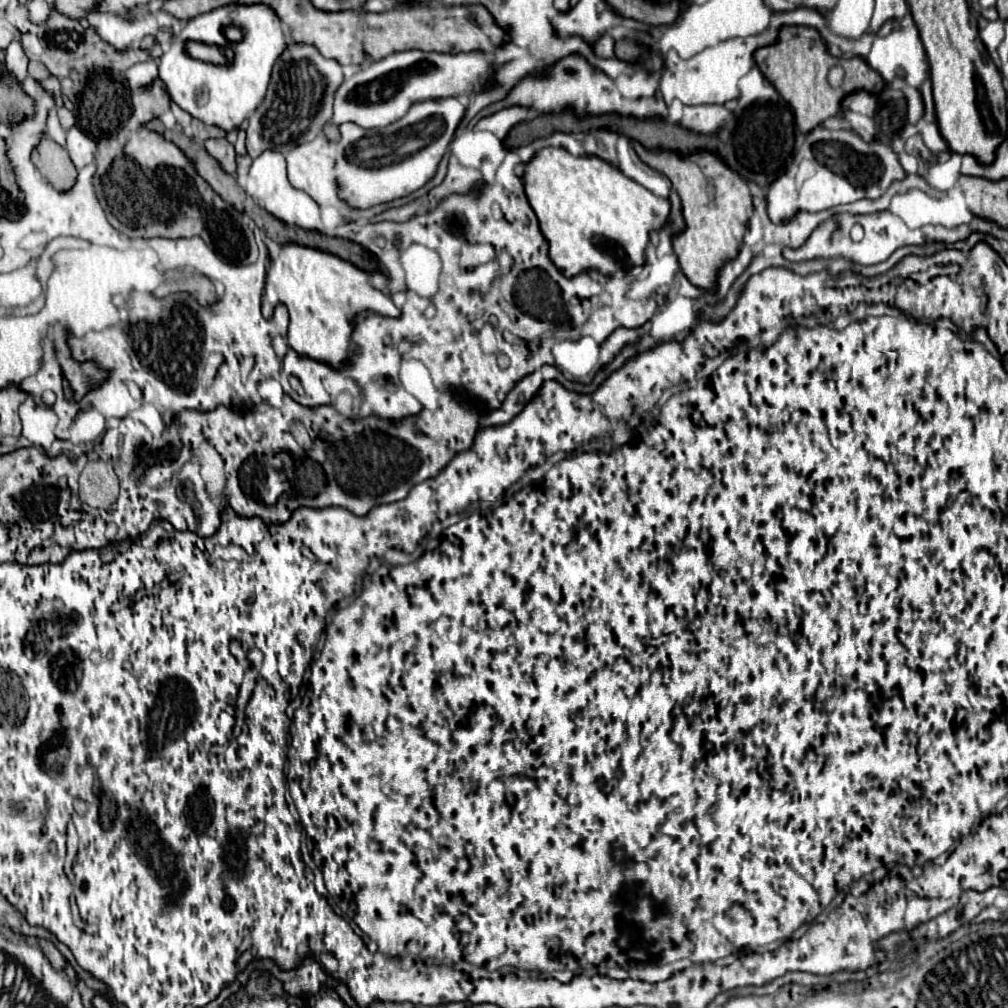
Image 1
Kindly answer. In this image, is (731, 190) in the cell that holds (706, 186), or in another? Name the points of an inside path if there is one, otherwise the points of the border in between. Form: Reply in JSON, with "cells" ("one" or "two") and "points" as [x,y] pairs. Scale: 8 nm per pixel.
{"cells":"one","points":[[719,183]]}

